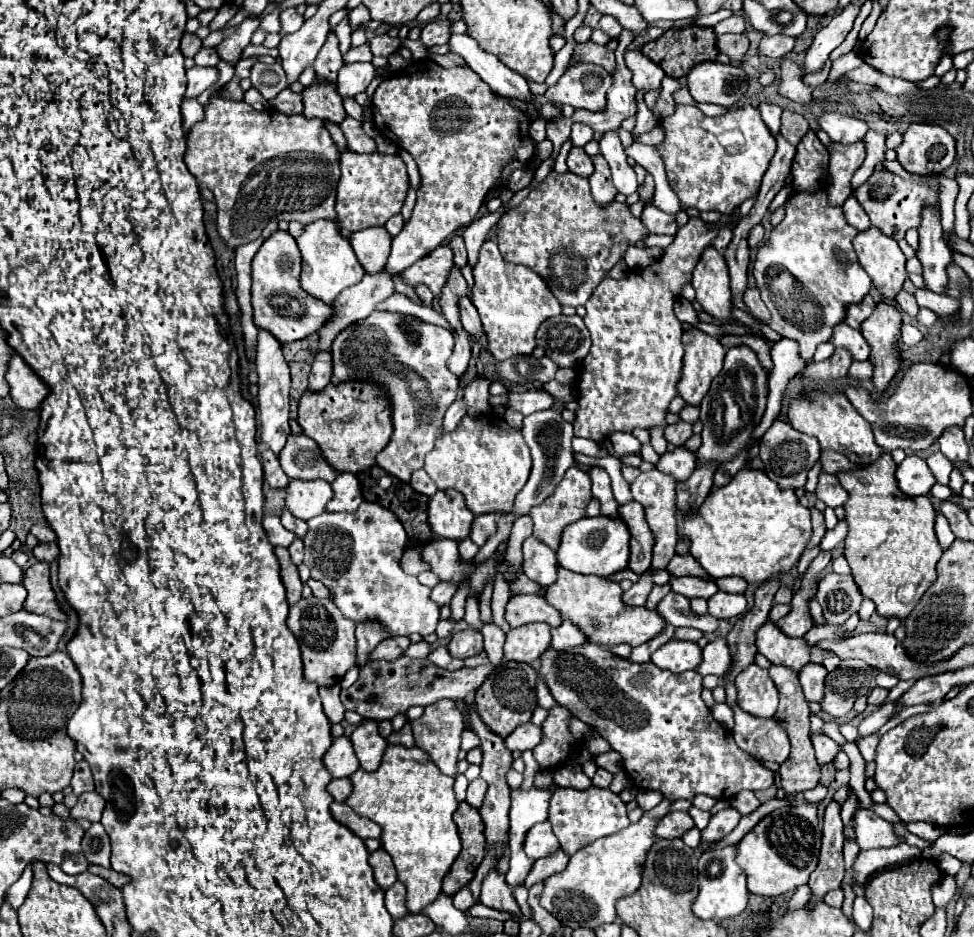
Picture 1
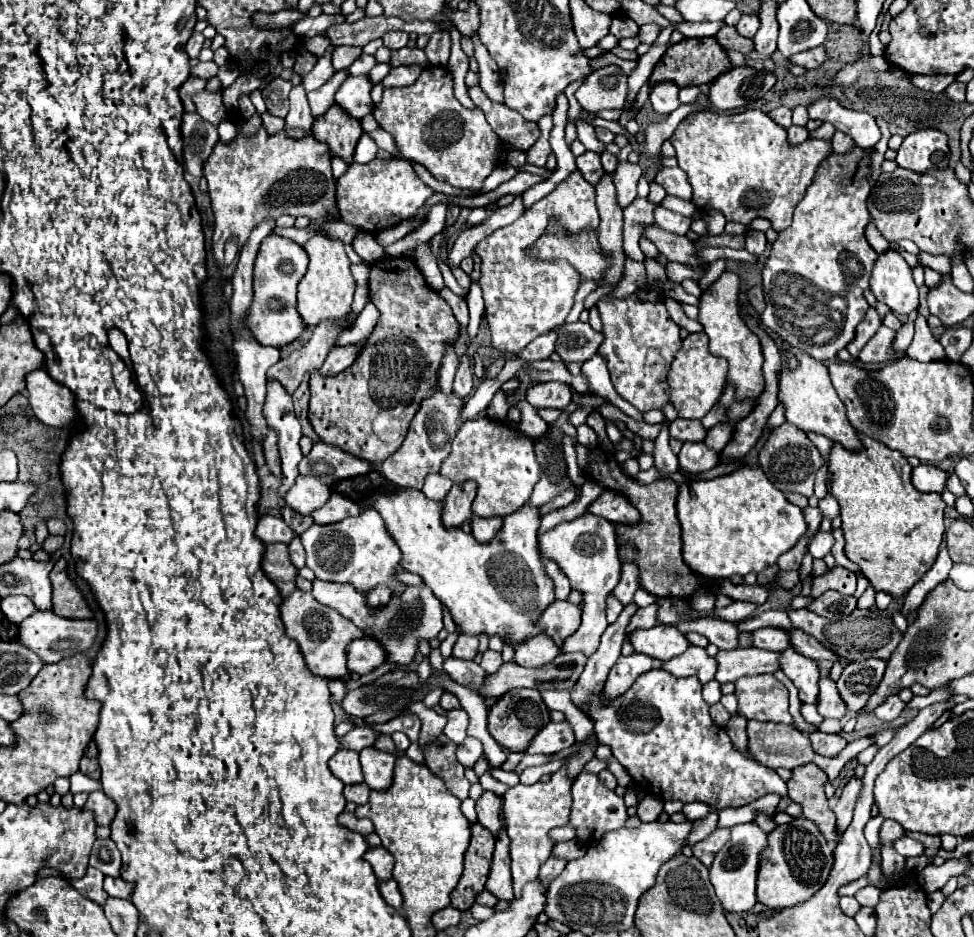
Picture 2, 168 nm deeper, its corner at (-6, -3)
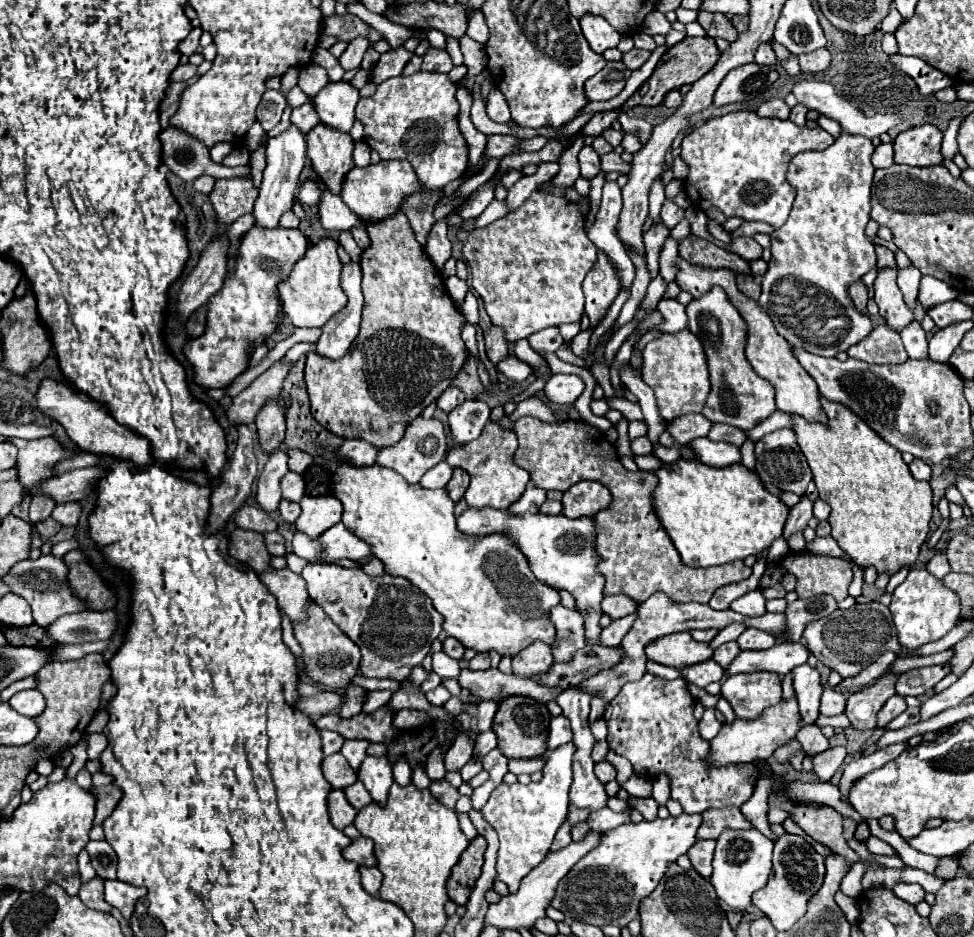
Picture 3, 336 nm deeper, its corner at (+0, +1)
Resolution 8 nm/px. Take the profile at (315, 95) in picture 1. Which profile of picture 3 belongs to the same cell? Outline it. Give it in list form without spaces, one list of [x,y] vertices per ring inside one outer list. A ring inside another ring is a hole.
[[[317,126],[307,136],[307,158],[317,180],[333,194],[341,194],[341,184],[353,164],[353,140],[349,134]]]

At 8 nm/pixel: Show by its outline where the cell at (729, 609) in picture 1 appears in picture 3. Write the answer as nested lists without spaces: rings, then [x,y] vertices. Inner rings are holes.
[[[759,590],[755,592],[747,592],[745,596],[737,598],[733,604],[731,604],[731,610],[733,612],[739,612],[743,616],[749,616],[749,618],[757,618],[757,616],[763,616],[767,610],[765,610],[765,598]]]

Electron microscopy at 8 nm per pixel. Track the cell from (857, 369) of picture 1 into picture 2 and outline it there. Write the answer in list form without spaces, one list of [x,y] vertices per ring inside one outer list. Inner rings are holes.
[[[917,310],[907,316],[907,322],[897,332],[897,336],[893,340],[893,346],[891,346],[891,348],[895,348],[895,352],[905,352],[909,348],[909,344],[913,340],[913,320],[915,320],[915,316],[917,316]]]

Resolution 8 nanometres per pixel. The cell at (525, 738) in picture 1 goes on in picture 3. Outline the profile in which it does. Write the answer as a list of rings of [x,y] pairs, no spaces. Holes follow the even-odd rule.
[[[555,716],[551,720],[551,728],[549,728],[549,740],[547,740],[549,750],[555,750],[555,748],[567,744],[569,740],[571,740],[569,720],[565,720],[565,716]]]

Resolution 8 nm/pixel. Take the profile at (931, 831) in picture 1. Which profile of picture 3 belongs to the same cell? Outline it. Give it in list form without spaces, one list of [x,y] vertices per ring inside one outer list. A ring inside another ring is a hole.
[[[801,726],[801,730],[797,732],[795,738],[809,756],[811,754],[821,754],[829,748],[829,740],[821,734],[819,726]]]

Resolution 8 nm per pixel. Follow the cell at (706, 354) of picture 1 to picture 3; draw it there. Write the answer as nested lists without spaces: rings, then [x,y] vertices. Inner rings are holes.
[[[687,328],[677,334],[663,334],[651,340],[643,350],[641,378],[653,388],[657,408],[663,420],[671,422],[689,412],[701,412],[709,396],[709,372],[701,342]]]

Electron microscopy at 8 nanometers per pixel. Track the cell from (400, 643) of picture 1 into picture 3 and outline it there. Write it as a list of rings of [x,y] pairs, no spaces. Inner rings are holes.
[[[309,600],[307,622],[295,622],[293,632],[295,632],[297,642],[301,644],[301,650],[303,650],[303,664],[305,664],[303,672],[311,680],[315,680],[331,690],[341,690],[347,684],[351,684],[351,680],[355,678],[355,672],[359,670],[361,652],[359,652],[357,644],[353,644],[353,640],[347,634],[343,634],[339,630],[339,626],[335,626],[331,622],[331,618],[323,612],[323,608],[319,604]]]

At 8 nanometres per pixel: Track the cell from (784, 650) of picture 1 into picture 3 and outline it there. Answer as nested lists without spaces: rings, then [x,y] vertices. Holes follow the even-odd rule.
[[[809,664],[797,666],[793,670],[793,688],[799,700],[799,710],[803,724],[815,724],[819,716],[819,700],[823,694],[823,686],[819,680],[819,672]]]

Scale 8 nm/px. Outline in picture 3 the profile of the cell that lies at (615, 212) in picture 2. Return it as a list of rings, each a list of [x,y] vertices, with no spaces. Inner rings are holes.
[[[601,252],[597,264],[585,276],[583,292],[585,292],[585,314],[589,318],[589,328],[597,328],[619,294],[617,276],[613,276],[613,266],[609,264],[609,260],[605,260],[605,256],[601,256]]]

